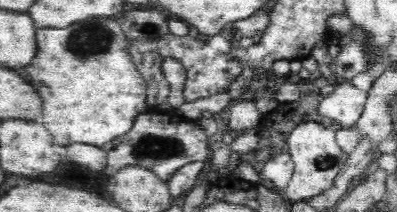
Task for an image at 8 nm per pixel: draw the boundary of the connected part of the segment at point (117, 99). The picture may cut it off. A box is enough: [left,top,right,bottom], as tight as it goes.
[22,17,150,147]

